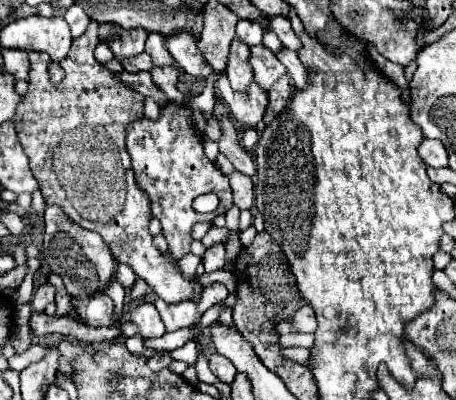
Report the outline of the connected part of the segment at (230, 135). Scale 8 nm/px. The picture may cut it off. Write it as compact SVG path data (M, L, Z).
M216 94L216 106L214 106L214 116L220 120L220 128L222 128L222 138L218 140L220 152L234 164L234 168L246 176L254 176L254 162L248 156L248 152L242 148L242 144L238 142L236 136L236 128L232 124L230 112L224 104L224 100Z

